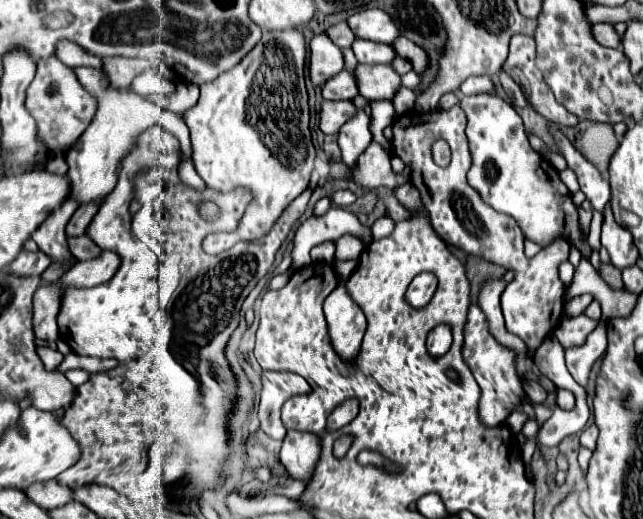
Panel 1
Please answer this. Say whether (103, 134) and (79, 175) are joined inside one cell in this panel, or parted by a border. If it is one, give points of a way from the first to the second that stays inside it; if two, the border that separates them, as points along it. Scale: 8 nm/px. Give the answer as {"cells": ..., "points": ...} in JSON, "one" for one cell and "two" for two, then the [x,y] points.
{"cells":"one","points":[[91,157]]}

